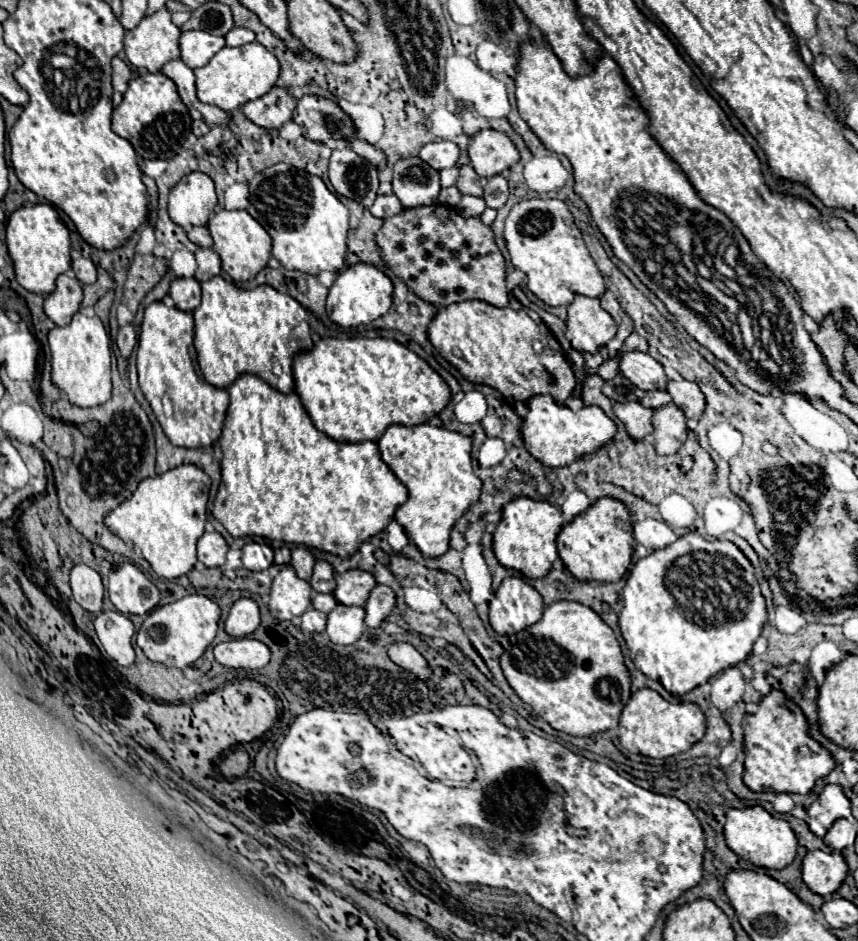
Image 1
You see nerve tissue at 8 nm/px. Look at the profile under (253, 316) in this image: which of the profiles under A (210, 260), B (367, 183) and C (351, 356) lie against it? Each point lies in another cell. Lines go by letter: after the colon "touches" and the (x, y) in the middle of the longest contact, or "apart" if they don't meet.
A: touches (211, 277)
B: apart
C: touches (292, 363)

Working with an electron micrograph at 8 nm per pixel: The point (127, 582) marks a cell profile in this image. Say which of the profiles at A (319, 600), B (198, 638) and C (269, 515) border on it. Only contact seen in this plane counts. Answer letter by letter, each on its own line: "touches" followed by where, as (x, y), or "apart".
A: apart
B: touches (151, 610)
C: apart

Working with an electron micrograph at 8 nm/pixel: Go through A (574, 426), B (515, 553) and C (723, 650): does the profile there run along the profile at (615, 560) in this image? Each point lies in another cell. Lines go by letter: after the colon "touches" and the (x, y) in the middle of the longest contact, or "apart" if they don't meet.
A: apart
B: touches (556, 541)
C: touches (630, 568)

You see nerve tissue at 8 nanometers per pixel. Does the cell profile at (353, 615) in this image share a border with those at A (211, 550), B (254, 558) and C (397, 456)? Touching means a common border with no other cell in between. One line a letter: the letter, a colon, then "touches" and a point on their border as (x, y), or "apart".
A: apart
B: apart
C: apart

